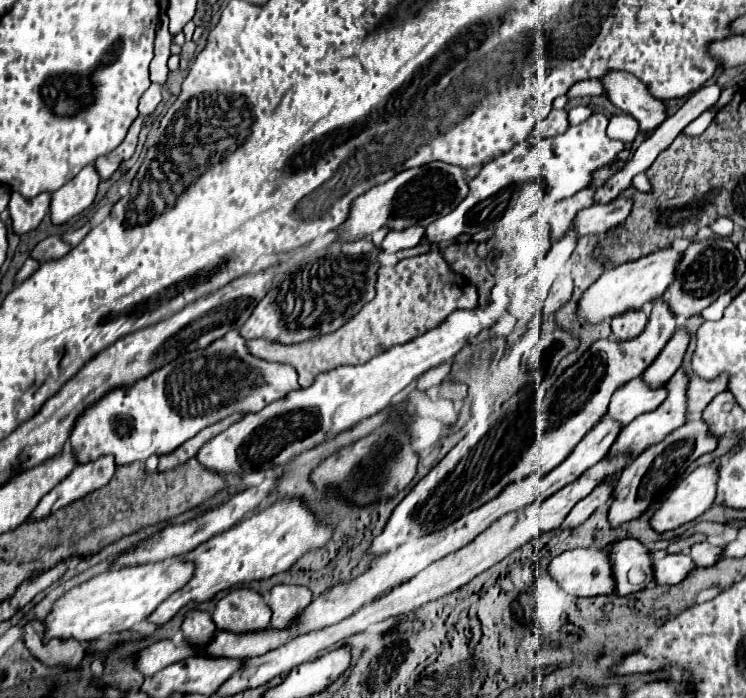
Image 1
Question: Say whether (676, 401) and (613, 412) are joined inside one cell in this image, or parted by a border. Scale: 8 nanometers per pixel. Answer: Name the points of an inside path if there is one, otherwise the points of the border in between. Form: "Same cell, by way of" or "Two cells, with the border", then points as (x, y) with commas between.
Two cells, with the border (624, 427), (634, 421), (636, 417), (652, 412), (654, 409), (659, 409), (660, 405), (666, 400), (666, 397), (668, 397), (666, 386)

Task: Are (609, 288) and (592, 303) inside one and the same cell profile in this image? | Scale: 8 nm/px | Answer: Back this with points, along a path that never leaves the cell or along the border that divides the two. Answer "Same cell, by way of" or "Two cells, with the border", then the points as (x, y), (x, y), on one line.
Same cell, by way of (600, 295)

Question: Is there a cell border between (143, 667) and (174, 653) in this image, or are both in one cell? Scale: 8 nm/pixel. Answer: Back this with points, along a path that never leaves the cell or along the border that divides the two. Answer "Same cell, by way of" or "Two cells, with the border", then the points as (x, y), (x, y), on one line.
Same cell, by way of (158, 658)

